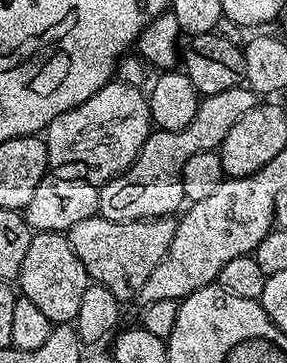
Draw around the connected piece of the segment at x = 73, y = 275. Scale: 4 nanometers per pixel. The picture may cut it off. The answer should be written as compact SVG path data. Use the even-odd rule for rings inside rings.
M35 232L32 235L29 251L25 253L25 262L21 262L17 288L22 299L38 306L52 325L71 324L77 318L81 297L85 294L88 283L85 266L81 266L81 258L73 254L73 246L69 246L64 233Z

